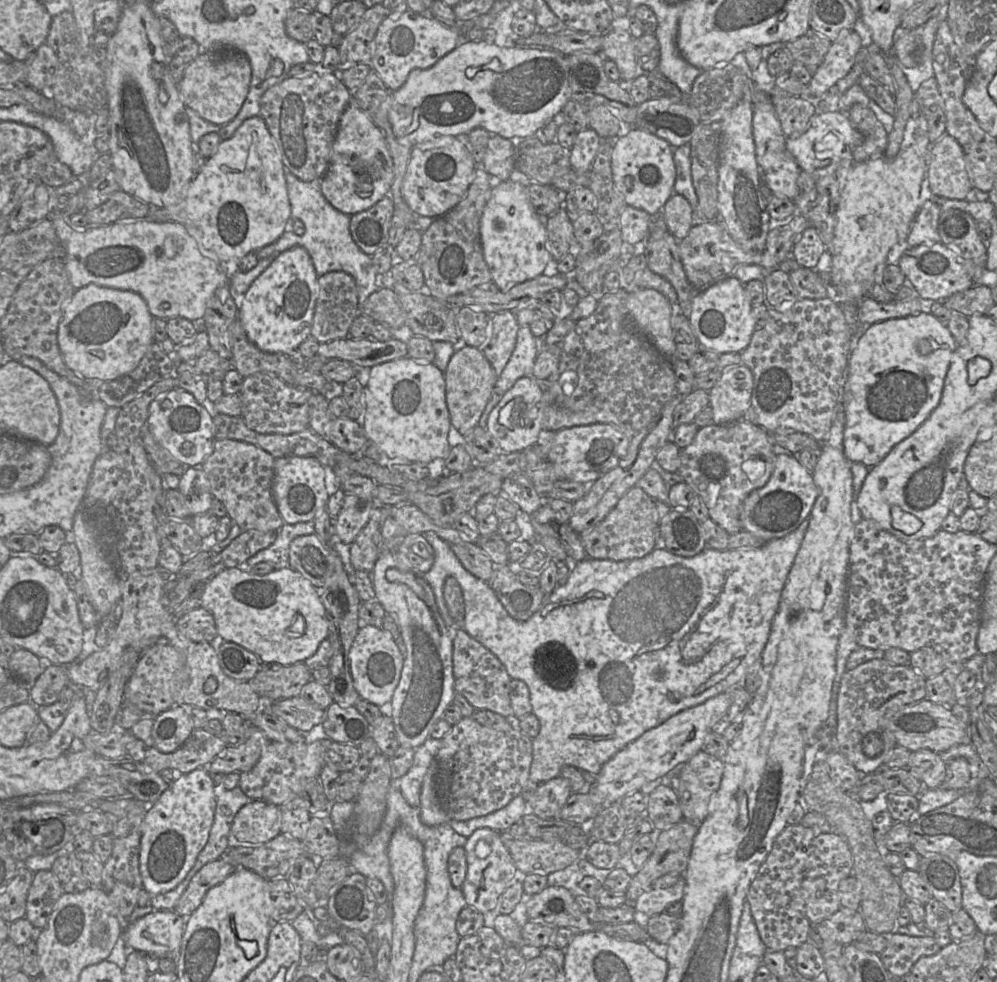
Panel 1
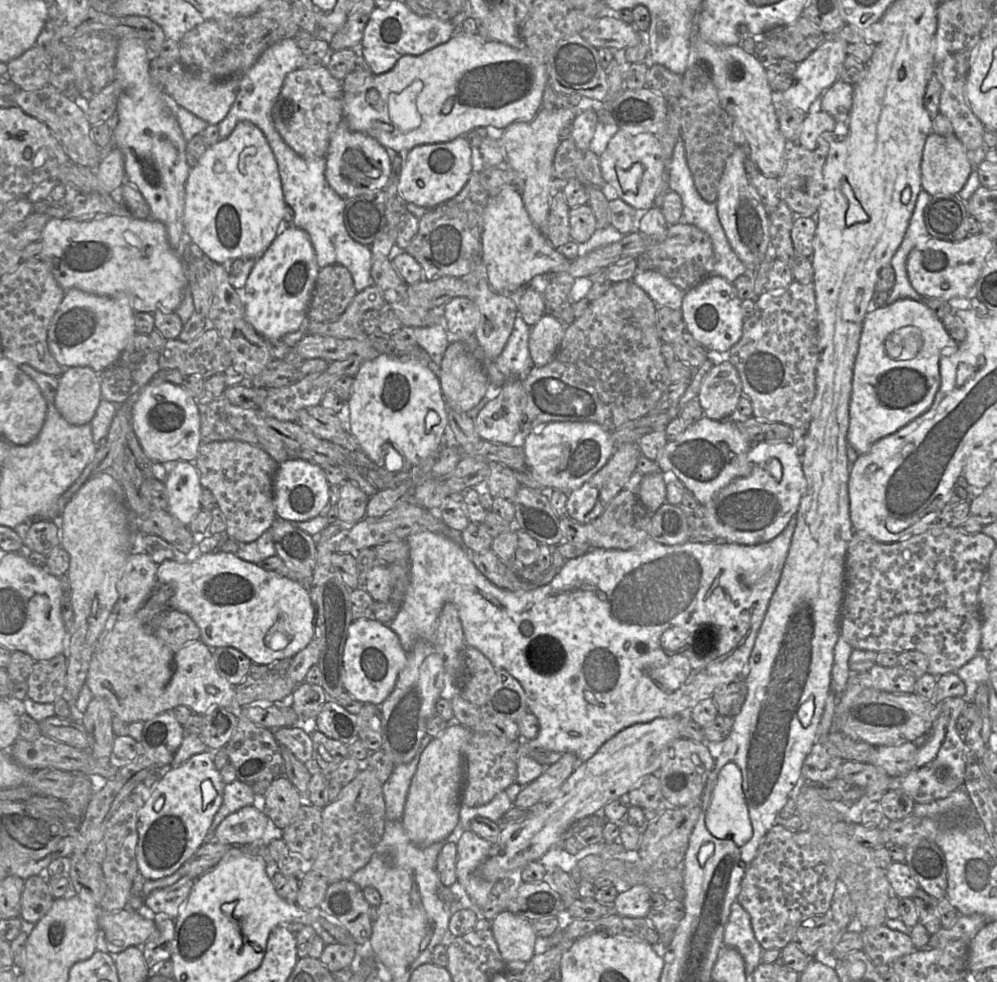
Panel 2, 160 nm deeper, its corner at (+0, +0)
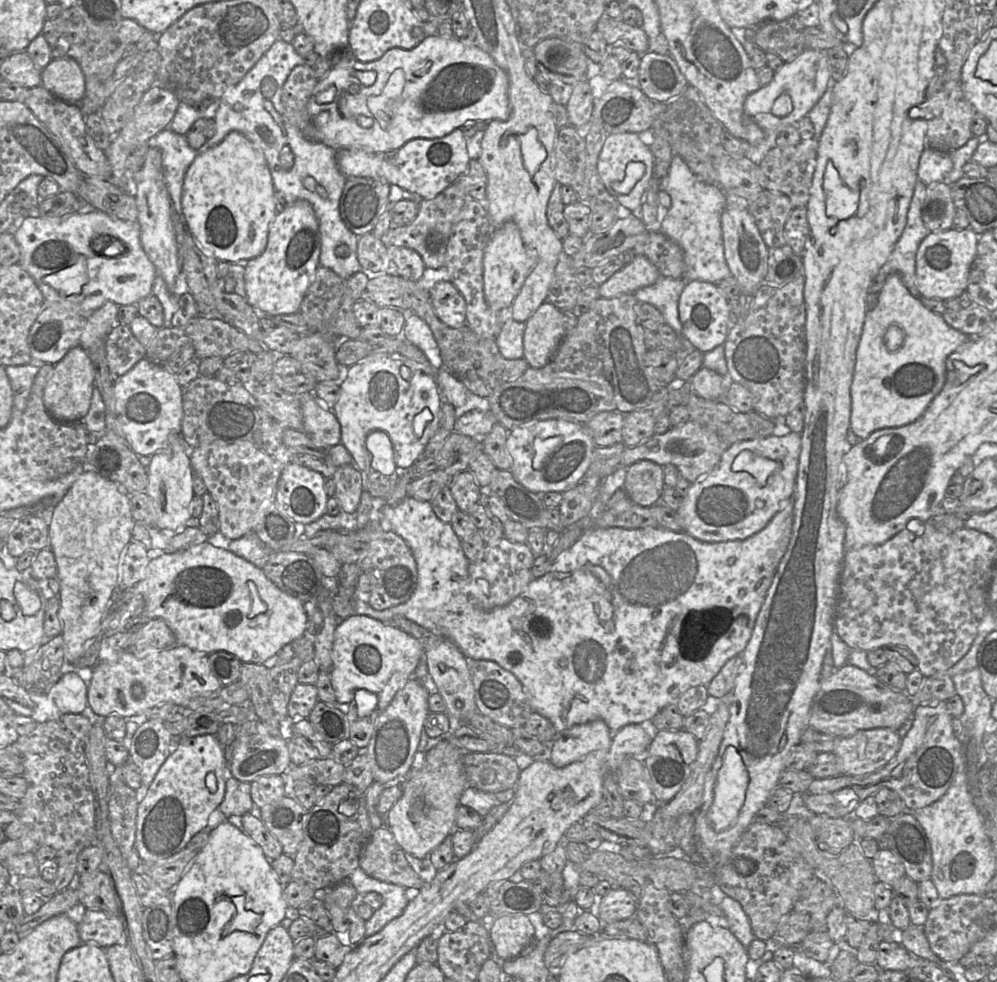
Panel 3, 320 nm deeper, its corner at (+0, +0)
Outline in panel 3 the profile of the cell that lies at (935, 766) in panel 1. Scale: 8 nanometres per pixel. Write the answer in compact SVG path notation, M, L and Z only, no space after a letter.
M889 728L861 730L847 738L835 738L833 754L844 776L863 776L888 764L900 749L902 738Z

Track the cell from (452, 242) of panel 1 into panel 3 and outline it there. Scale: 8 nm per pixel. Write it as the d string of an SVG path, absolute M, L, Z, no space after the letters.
M453 183L435 198L422 200L419 203L418 215L412 223L402 227L391 227L380 239L385 245L406 247L418 252L426 268L441 268L445 264L447 245L465 201L466 194L457 183Z

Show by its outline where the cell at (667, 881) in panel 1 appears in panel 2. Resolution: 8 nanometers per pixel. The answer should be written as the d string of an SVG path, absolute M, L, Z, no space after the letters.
M635 885L618 893L613 902L615 913L629 918L645 918L651 910L651 891L646 885Z

